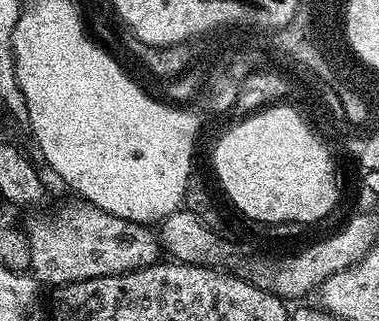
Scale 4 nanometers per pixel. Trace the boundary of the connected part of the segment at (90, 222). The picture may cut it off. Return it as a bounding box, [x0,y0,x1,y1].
[25,203,159,287]

